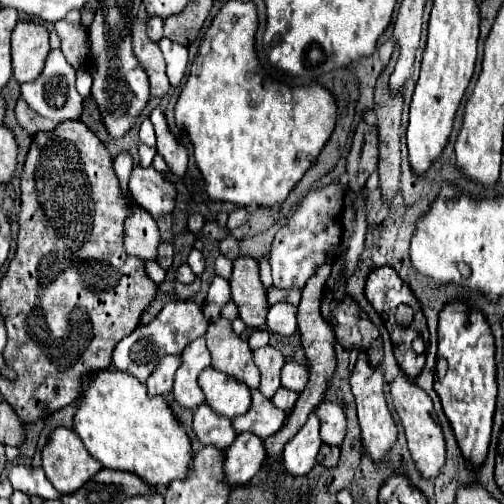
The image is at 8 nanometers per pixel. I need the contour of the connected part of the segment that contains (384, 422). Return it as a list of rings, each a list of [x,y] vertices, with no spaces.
[[[361,350],[357,364],[351,372],[351,384],[353,384],[353,396],[357,402],[357,414],[359,414],[359,424],[361,424],[361,436],[363,436],[363,448],[371,454],[373,460],[383,460],[391,446],[397,440],[397,426],[395,420],[385,406],[385,392],[383,392],[383,370],[381,368],[371,368],[367,352]]]

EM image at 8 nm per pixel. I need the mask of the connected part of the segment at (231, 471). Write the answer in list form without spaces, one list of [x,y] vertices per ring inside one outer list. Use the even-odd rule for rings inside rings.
[[[241,432],[237,440],[227,448],[225,474],[229,486],[249,482],[259,472],[265,458],[267,458],[267,450],[263,438],[257,438],[251,432]]]

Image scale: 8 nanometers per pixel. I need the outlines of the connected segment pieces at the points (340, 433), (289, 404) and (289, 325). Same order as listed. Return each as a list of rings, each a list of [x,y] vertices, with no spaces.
[[[321,402],[317,406],[319,418],[321,418],[321,438],[325,444],[341,446],[345,432],[347,432],[347,420],[345,412],[339,404],[333,402]]]
[[[281,386],[281,388],[275,392],[275,396],[271,398],[271,402],[285,412],[285,410],[291,410],[291,408],[295,406],[297,398],[299,398],[299,394],[297,394],[295,390],[289,390],[289,388]]]
[[[277,302],[269,308],[267,316],[269,332],[277,332],[281,336],[291,336],[297,330],[297,308],[287,302]]]

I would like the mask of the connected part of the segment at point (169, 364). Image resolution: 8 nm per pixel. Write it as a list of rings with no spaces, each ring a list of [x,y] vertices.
[[[163,356],[155,370],[151,372],[151,376],[147,378],[145,386],[149,388],[149,394],[155,396],[165,396],[171,392],[171,386],[173,386],[173,378],[175,378],[175,370],[181,366],[181,356]]]

